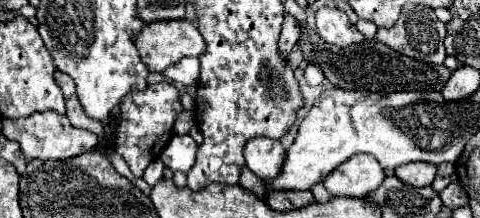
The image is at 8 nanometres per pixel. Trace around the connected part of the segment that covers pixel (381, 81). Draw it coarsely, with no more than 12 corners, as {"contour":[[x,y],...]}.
{"contour":[[305,22],[297,42],[335,88],[439,92],[451,78],[371,40],[339,48]]}

